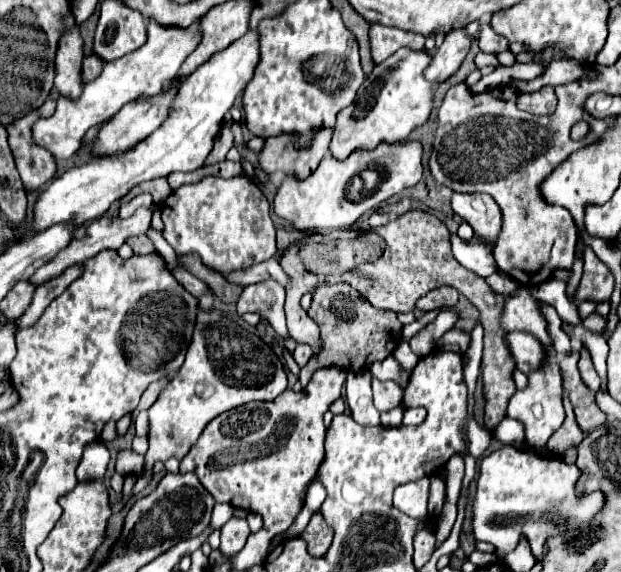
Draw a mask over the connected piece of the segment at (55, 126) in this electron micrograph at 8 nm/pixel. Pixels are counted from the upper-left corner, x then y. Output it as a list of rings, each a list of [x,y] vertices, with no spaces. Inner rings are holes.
[[[148,18],[146,28],[148,28],[148,40],[144,46],[140,46],[128,56],[108,62],[102,74],[94,82],[88,82],[84,86],[84,94],[76,102],[68,98],[58,98],[56,112],[46,120],[36,122],[34,138],[40,146],[48,148],[54,154],[54,158],[68,160],[72,154],[78,152],[80,140],[90,126],[106,118],[112,118],[124,104],[136,100],[138,96],[156,94],[164,84],[168,84],[178,74],[184,58],[192,54],[202,40],[202,30],[200,30],[202,18],[196,18],[196,22],[192,22],[188,28],[164,26],[154,18]]]

